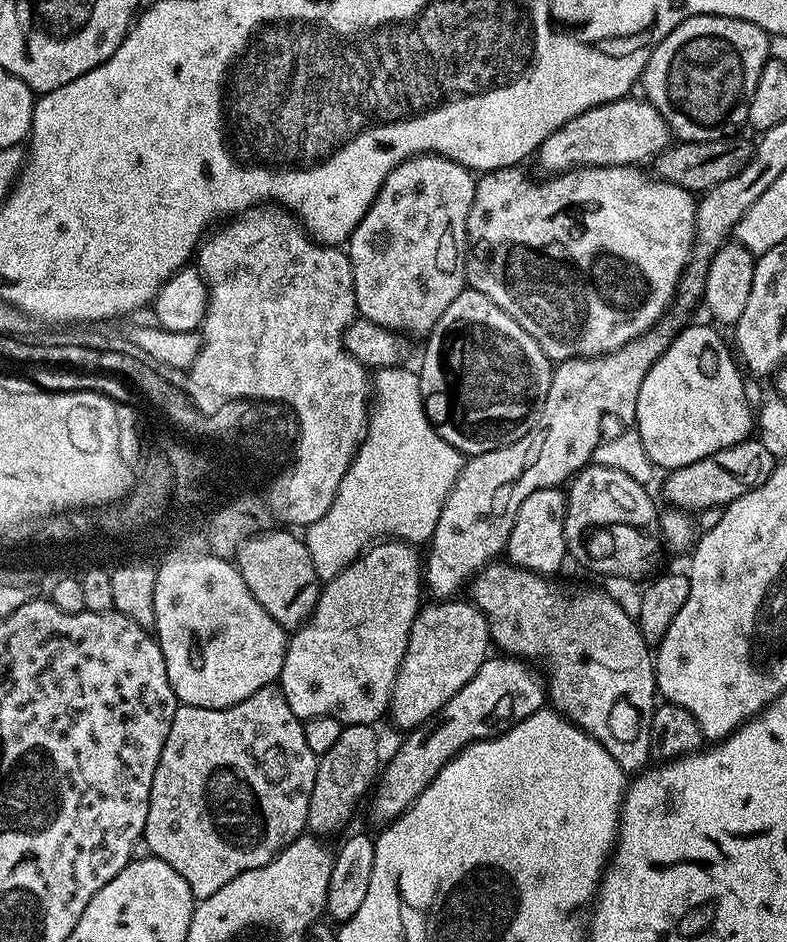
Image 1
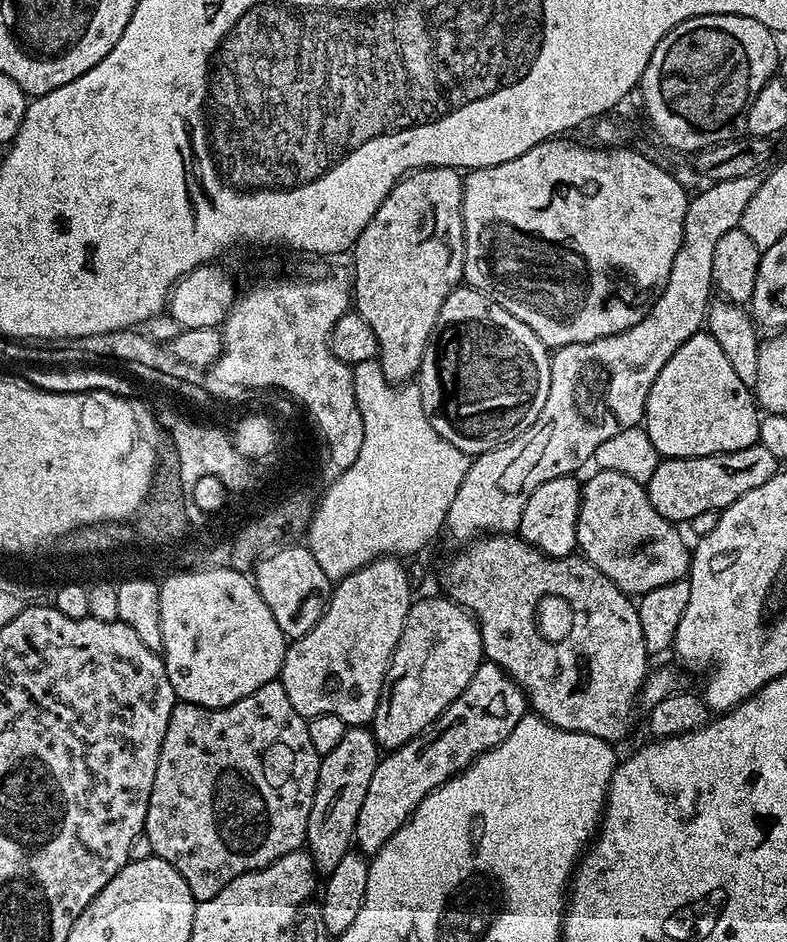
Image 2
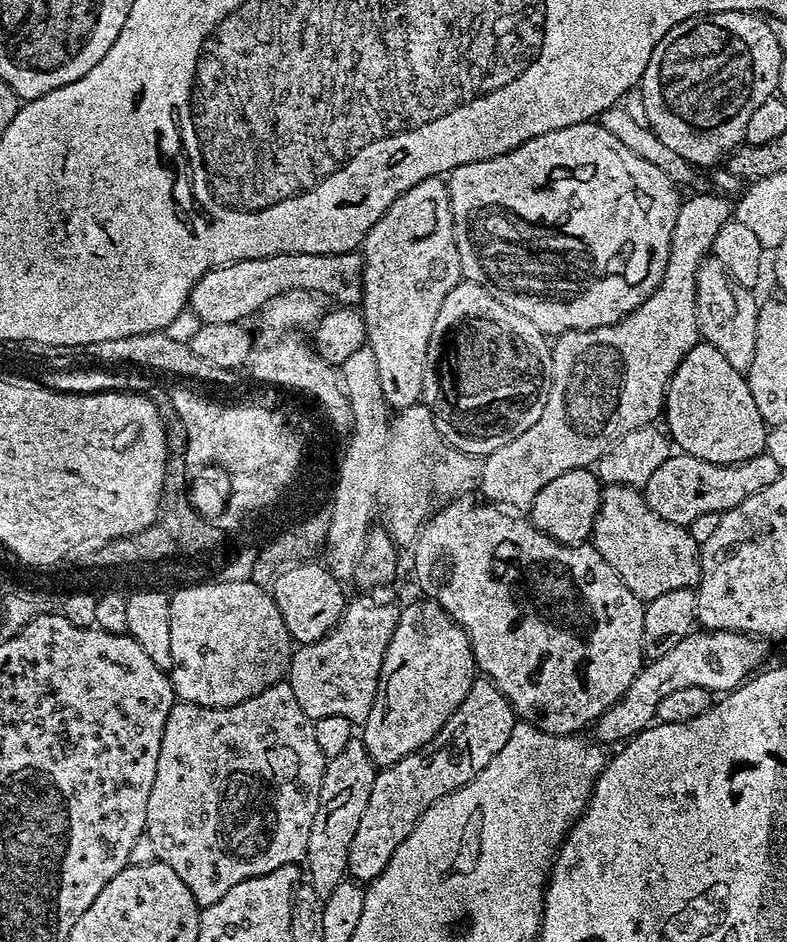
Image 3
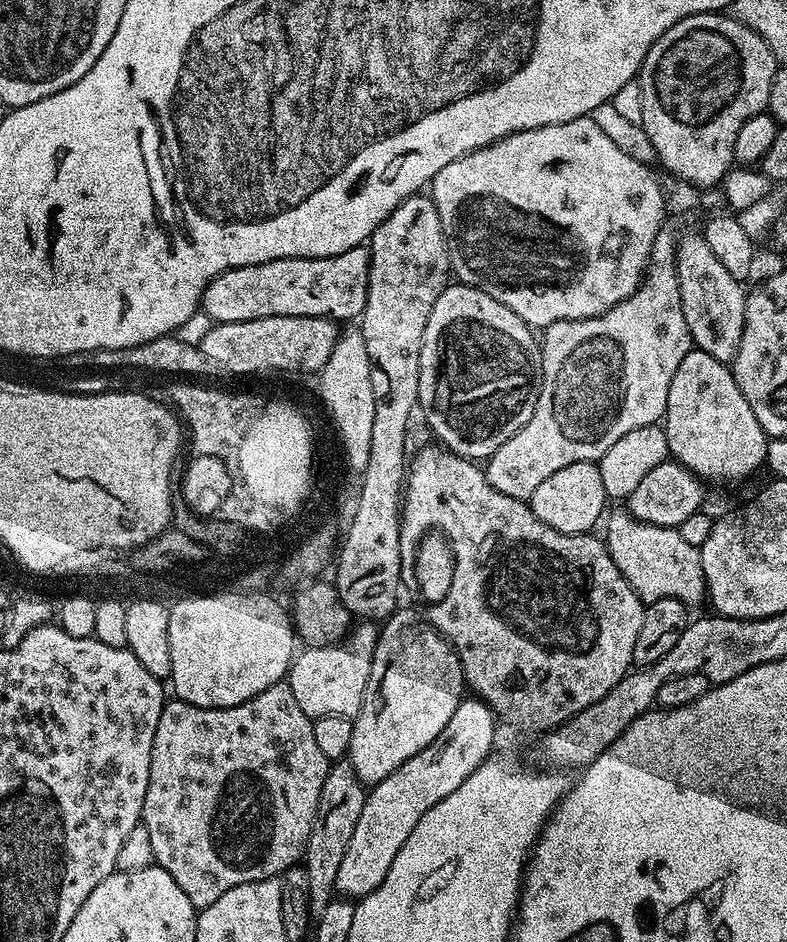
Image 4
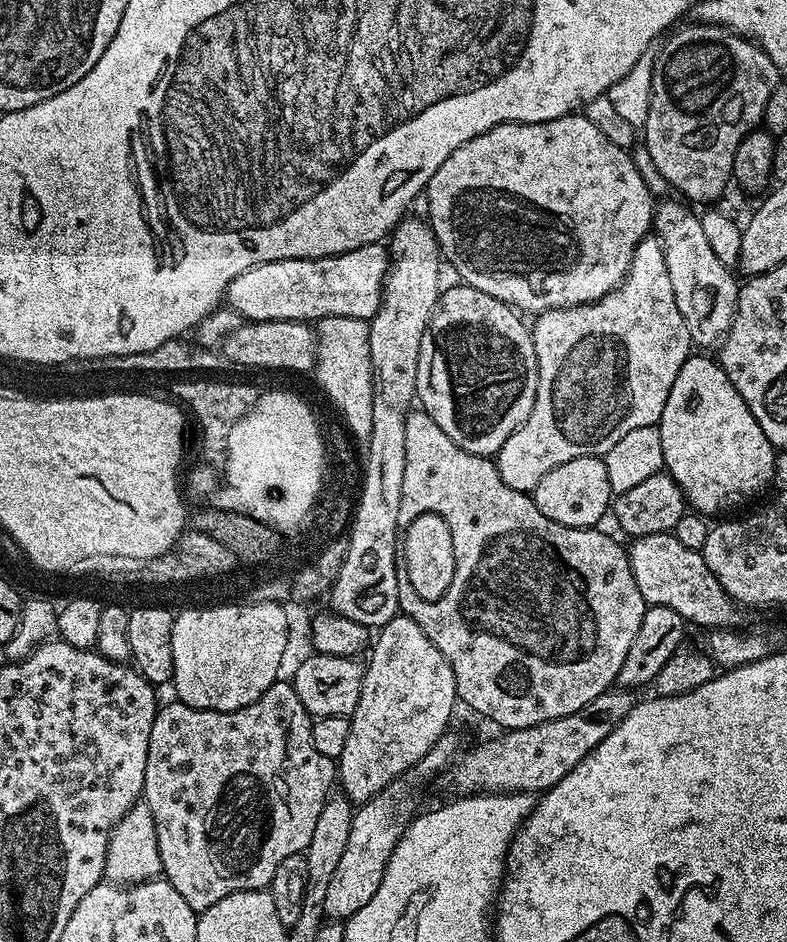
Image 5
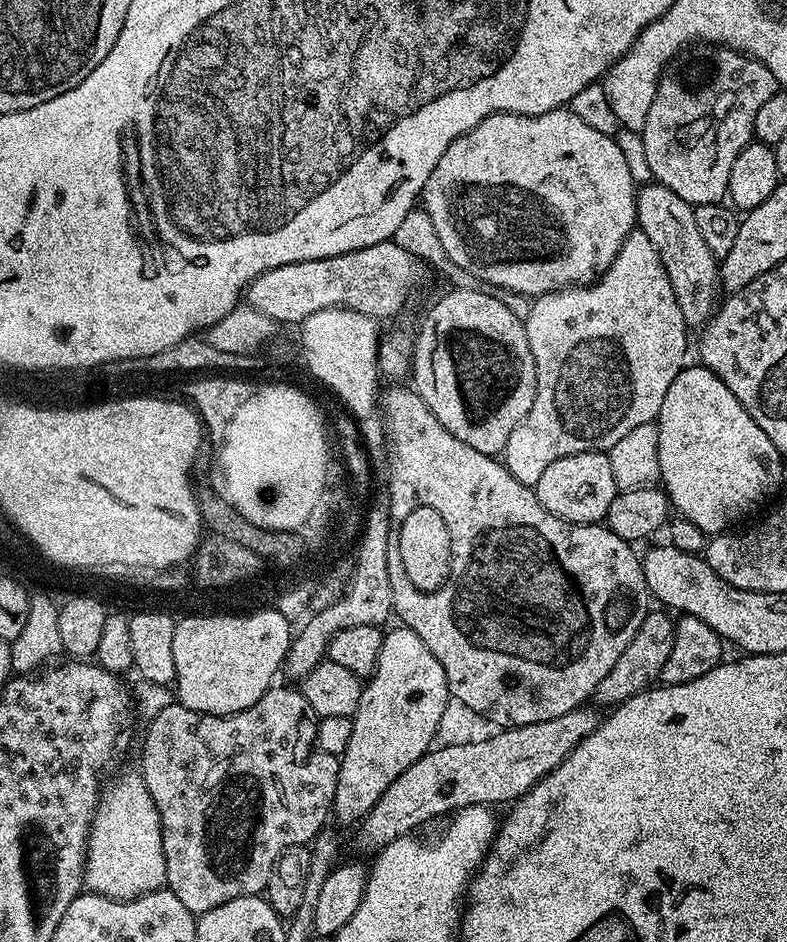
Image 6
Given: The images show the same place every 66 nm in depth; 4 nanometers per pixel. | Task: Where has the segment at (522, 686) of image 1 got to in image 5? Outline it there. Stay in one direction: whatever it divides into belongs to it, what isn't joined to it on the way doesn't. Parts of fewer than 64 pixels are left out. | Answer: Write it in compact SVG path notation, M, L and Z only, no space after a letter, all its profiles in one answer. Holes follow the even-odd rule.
M446 731L434 742L433 748L408 772L390 782L380 793L361 803L353 811L352 829L346 842L346 851L342 853L334 874L330 874L330 887L326 889L324 915L329 921L348 921L354 914L358 914L358 910L362 910L362 906L366 906L366 902L370 902L370 898L374 898L378 886L382 886L382 874L386 874L390 854L394 854L394 846L398 846L405 828L417 811L413 800L416 788L422 787L435 772L443 773L461 751L460 740L452 732Z

